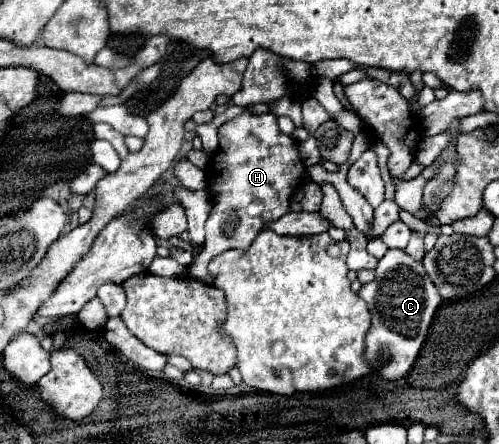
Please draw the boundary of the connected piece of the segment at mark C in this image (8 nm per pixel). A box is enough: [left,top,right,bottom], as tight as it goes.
[357,250,443,380]

